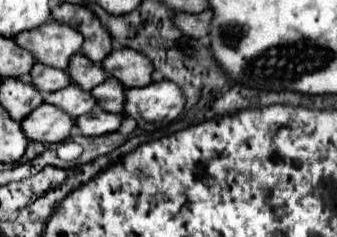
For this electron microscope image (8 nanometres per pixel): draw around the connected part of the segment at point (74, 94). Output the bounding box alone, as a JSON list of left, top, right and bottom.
[44,85,98,117]

